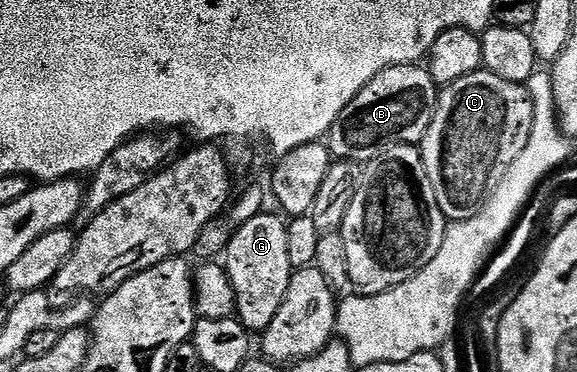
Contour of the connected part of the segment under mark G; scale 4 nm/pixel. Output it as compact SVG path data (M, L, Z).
M262 214L251 218L251 222L234 232L223 253L231 286L235 286L236 319L253 334L264 333L265 328L271 326L271 318L279 314L279 306L283 306L283 298L287 298L287 286L295 271L287 250L289 226L277 216Z

